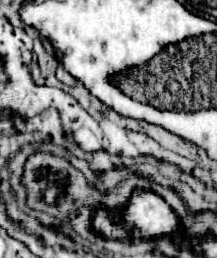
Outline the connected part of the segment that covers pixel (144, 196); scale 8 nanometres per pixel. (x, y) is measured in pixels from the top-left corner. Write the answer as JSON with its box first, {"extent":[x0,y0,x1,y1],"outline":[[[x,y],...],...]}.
{"extent":[92,191,178,239],"outline":[[[134,191],[130,205],[124,209],[124,219],[120,223],[116,223],[112,219],[112,213],[104,207],[96,209],[94,221],[92,221],[92,229],[96,233],[102,233],[108,239],[122,239],[122,237],[140,237],[140,239],[152,239],[158,235],[172,235],[178,229],[178,219],[174,215],[174,211],[168,207],[168,203],[148,191]]]}

